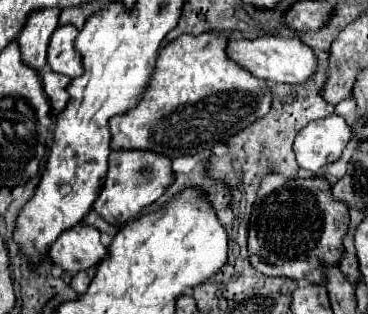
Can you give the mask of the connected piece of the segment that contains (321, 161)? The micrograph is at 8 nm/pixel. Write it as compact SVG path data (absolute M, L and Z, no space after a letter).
M337 114L309 122L303 130L299 130L299 134L295 138L295 146L293 146L301 170L317 174L325 164L341 160L341 152L345 150L349 138L351 138L351 126Z

